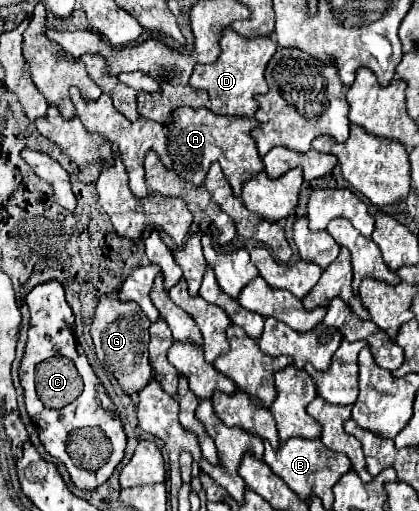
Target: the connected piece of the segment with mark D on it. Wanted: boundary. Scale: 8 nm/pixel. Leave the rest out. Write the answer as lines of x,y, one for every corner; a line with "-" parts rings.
225,28
221,36
221,54
213,64
197,64
189,86
201,88
209,94
209,110
221,116
255,116
257,112
257,94
267,92
267,84
263,78
267,62
273,58
277,44
271,38
241,38
231,28

